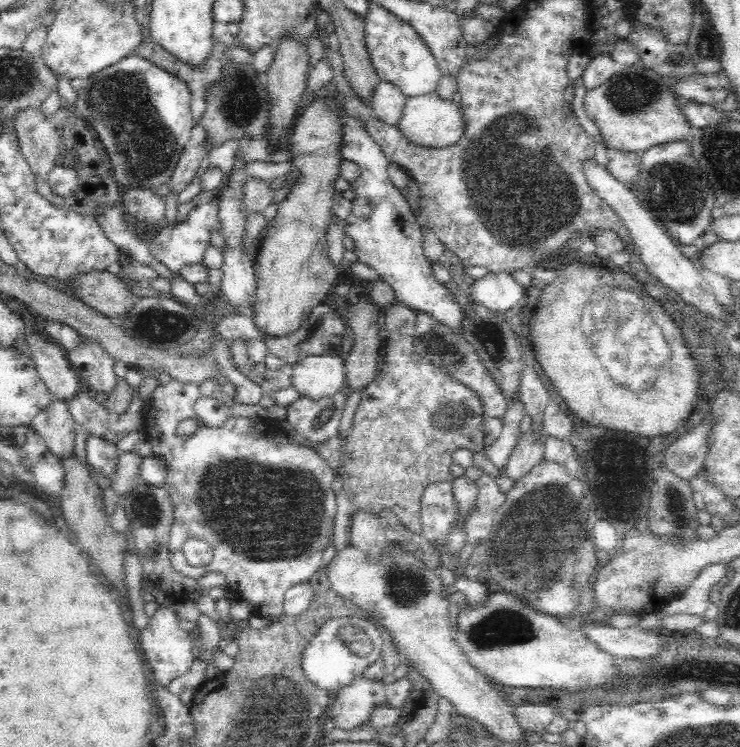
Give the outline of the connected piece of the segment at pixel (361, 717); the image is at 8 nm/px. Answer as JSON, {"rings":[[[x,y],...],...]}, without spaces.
{"rings":[[[356,678],[338,692],[328,708],[327,717],[334,722],[335,730],[353,730],[368,721],[376,707],[385,706],[385,700],[385,685],[382,681]]]}

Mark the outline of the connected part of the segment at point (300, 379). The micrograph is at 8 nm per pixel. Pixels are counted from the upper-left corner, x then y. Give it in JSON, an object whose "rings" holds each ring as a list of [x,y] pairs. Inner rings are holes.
{"rings":[[[308,356],[292,364],[291,385],[300,397],[322,400],[334,396],[346,384],[345,360],[338,356]]]}

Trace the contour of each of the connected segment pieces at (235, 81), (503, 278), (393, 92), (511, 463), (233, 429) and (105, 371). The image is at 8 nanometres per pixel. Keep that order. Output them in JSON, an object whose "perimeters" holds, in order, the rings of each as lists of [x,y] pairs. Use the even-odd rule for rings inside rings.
{"perimeters":[[[[241,57],[239,62],[234,62],[230,60],[224,68],[224,78],[218,82],[218,84],[212,84],[206,92],[206,108],[202,113],[202,116],[197,120],[197,125],[199,129],[205,132],[207,136],[207,152],[218,148],[220,144],[228,142],[228,140],[242,140],[242,138],[252,138],[254,140],[262,140],[266,138],[269,129],[269,107],[270,98],[268,95],[268,90],[266,89],[267,77],[266,74],[260,74],[257,76],[255,72],[255,67],[253,62]]],[[[505,272],[487,273],[468,290],[469,298],[489,312],[506,312],[525,298],[526,289]]],[[[382,80],[377,88],[374,88],[368,109],[370,114],[381,122],[389,126],[398,126],[406,98],[400,88]]],[[[530,430],[519,438],[518,444],[510,454],[506,466],[503,468],[503,474],[514,483],[543,460],[543,445],[537,440],[535,432]]],[[[171,379],[169,382],[166,382],[166,384],[158,385],[155,388],[150,396],[150,399],[147,400],[145,407],[142,410],[142,430],[145,431],[146,436],[148,436],[148,442],[151,444],[153,456],[159,456],[162,458],[166,465],[166,478],[164,479],[163,487],[170,495],[171,503],[174,509],[174,522],[171,527],[169,545],[171,557],[170,563],[172,563],[172,567],[174,567],[176,571],[182,573],[183,576],[196,580],[204,576],[206,572],[218,572],[218,574],[224,574],[224,578],[228,580],[227,589],[236,589],[238,599],[245,601],[248,605],[250,605],[254,616],[270,616],[270,618],[276,620],[279,616],[283,615],[282,604],[286,592],[298,584],[309,583],[310,578],[314,576],[314,573],[324,567],[326,559],[330,553],[337,507],[335,501],[336,494],[332,490],[331,485],[335,471],[331,469],[331,466],[328,465],[327,461],[323,457],[320,457],[320,455],[318,455],[313,448],[290,442],[287,437],[286,440],[284,440],[284,446],[282,446],[282,436],[276,436],[276,438],[272,438],[272,436],[270,436],[270,440],[266,440],[266,438],[264,438],[264,434],[258,434],[258,432],[254,430],[252,423],[255,420],[251,418],[230,416],[226,419],[222,426],[207,426],[204,421],[198,417],[196,411],[194,411],[194,404],[196,404],[196,400],[198,400],[198,398],[218,398],[222,400],[226,406],[232,406],[235,403],[234,397],[230,397],[226,393],[222,392],[220,386],[221,384],[218,383],[218,379],[206,379],[201,383],[182,383],[182,381]],[[188,418],[196,420],[199,429],[187,438],[182,438],[178,435],[176,428],[178,428],[178,424],[180,424],[182,420],[188,420]],[[191,539],[201,539],[212,546],[213,558],[210,564],[202,567],[190,566],[186,556],[183,554],[182,546]]],[[[82,337],[76,350],[65,353],[80,383],[108,396],[114,392],[118,377],[113,371],[113,358],[97,342]]]]}

